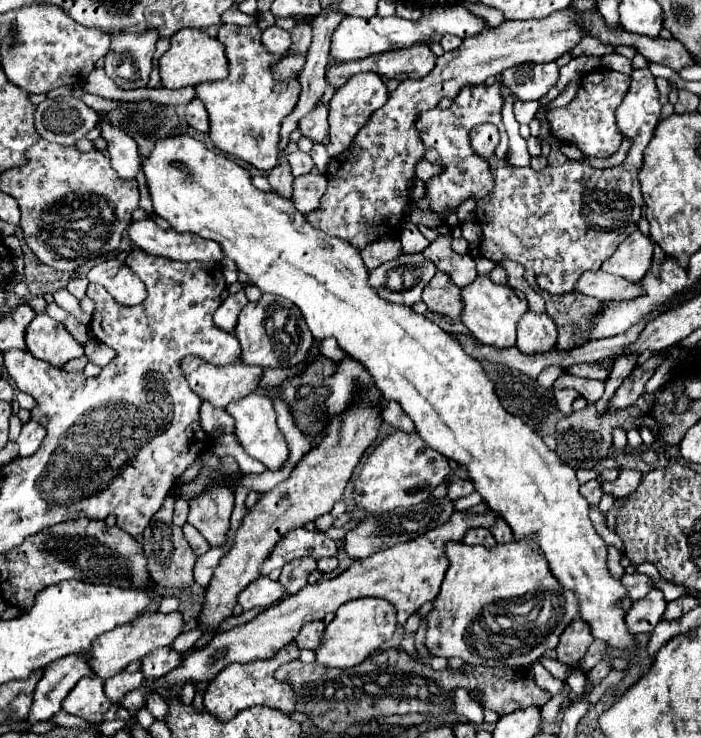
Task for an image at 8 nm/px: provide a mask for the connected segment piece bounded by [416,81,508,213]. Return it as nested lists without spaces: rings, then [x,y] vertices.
[[[496,81],[494,85],[472,85],[462,89],[458,97],[454,99],[454,105],[450,109],[430,109],[422,113],[416,121],[416,127],[420,129],[420,137],[426,149],[426,159],[430,163],[438,163],[442,167],[440,175],[436,175],[432,181],[426,183],[426,197],[430,199],[430,209],[436,213],[446,213],[448,207],[458,207],[468,197],[480,199],[486,193],[490,193],[492,185],[492,171],[488,159],[480,157],[474,153],[470,145],[470,129],[474,125],[482,123],[492,123],[500,129],[500,143],[496,149],[496,157],[504,159],[508,153],[508,137],[506,129],[502,125],[500,117],[502,109],[502,95],[500,95],[500,83]]]

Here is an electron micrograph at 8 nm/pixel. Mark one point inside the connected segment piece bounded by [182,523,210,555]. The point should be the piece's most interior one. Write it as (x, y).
(197, 542)

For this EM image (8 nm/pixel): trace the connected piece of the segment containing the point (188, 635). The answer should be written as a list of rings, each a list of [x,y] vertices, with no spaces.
[[[197,627],[189,632],[182,632],[173,642],[173,648],[180,654],[189,651],[196,641],[203,635],[202,629]]]

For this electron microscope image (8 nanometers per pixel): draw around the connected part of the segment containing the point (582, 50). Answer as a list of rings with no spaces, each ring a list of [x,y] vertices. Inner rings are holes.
[[[584,35],[580,39],[580,43],[570,51],[570,55],[572,57],[580,57],[580,55],[598,55],[598,57],[602,57],[602,55],[612,53],[612,51],[614,51],[612,45],[606,45],[606,43],[598,41],[598,39],[594,39],[594,37]]]

